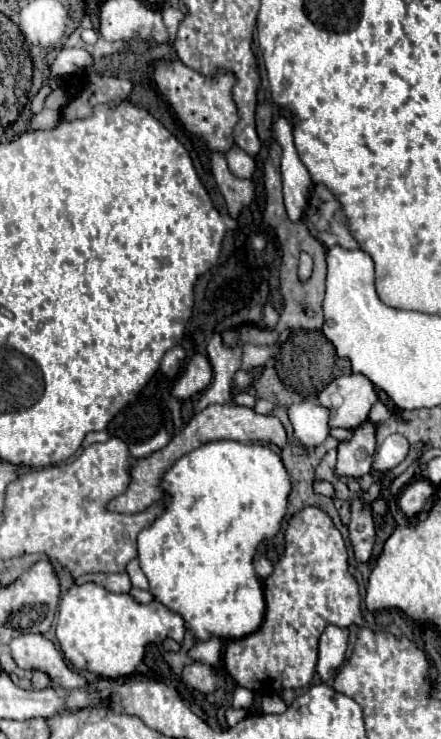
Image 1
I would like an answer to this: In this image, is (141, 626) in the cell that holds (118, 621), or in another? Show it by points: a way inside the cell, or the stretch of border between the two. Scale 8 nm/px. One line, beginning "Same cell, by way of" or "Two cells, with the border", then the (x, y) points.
Same cell, by way of (128, 633)

